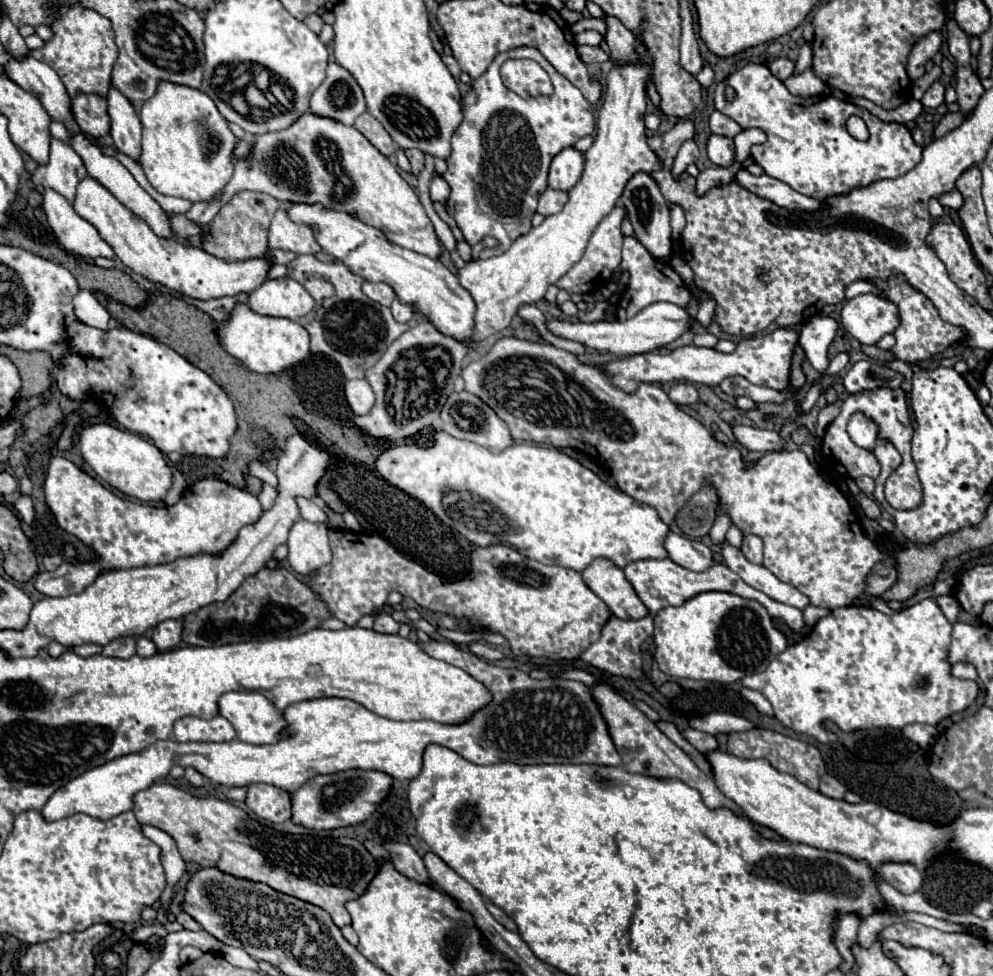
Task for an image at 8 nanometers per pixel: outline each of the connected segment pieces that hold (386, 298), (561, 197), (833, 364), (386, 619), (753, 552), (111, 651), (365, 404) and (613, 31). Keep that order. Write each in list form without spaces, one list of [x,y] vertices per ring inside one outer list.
[[[365,281],[363,283],[363,293],[369,299],[373,299],[373,301],[385,305],[385,307],[389,307],[391,301],[395,299],[395,291],[387,283],[371,283],[371,281]]]
[[[547,189],[541,197],[539,197],[539,207],[537,213],[541,215],[555,215],[565,207],[565,201],[569,201],[569,193],[567,191],[557,191],[557,189]]]
[[[847,352],[839,353],[830,361],[829,367],[827,368],[827,371],[823,373],[823,375],[836,375],[842,369],[845,368],[845,366],[849,363],[849,360],[850,360],[849,353]]]
[[[379,615],[373,623],[373,631],[377,631],[377,633],[397,633],[399,623],[391,615]]]
[[[745,535],[741,551],[751,563],[759,565],[763,561],[763,541],[757,535]]]
[[[133,637],[113,639],[109,645],[103,647],[103,655],[107,655],[107,657],[121,657],[121,659],[133,657],[135,655],[135,639]]]
[[[365,379],[347,381],[343,391],[345,391],[345,399],[347,399],[347,403],[349,403],[349,407],[351,407],[353,413],[365,415],[365,413],[371,411],[375,395],[371,391],[371,385]]]
[[[603,13],[603,21],[607,25],[607,33],[605,33],[605,41],[611,49],[611,57],[619,63],[633,63],[637,59],[635,55],[635,33],[631,33],[621,21],[617,21],[617,17],[611,17],[607,13]]]

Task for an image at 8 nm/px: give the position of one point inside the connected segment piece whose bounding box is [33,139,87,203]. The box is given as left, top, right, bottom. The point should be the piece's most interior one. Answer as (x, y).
(65, 170)

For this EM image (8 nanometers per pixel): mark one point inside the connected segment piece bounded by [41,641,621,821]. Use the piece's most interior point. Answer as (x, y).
(528, 721)

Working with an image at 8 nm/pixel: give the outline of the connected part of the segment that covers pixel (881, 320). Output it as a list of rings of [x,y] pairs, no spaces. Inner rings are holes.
[[[859,295],[845,301],[841,323],[863,345],[875,345],[881,337],[895,333],[899,309],[889,299],[879,295]]]

